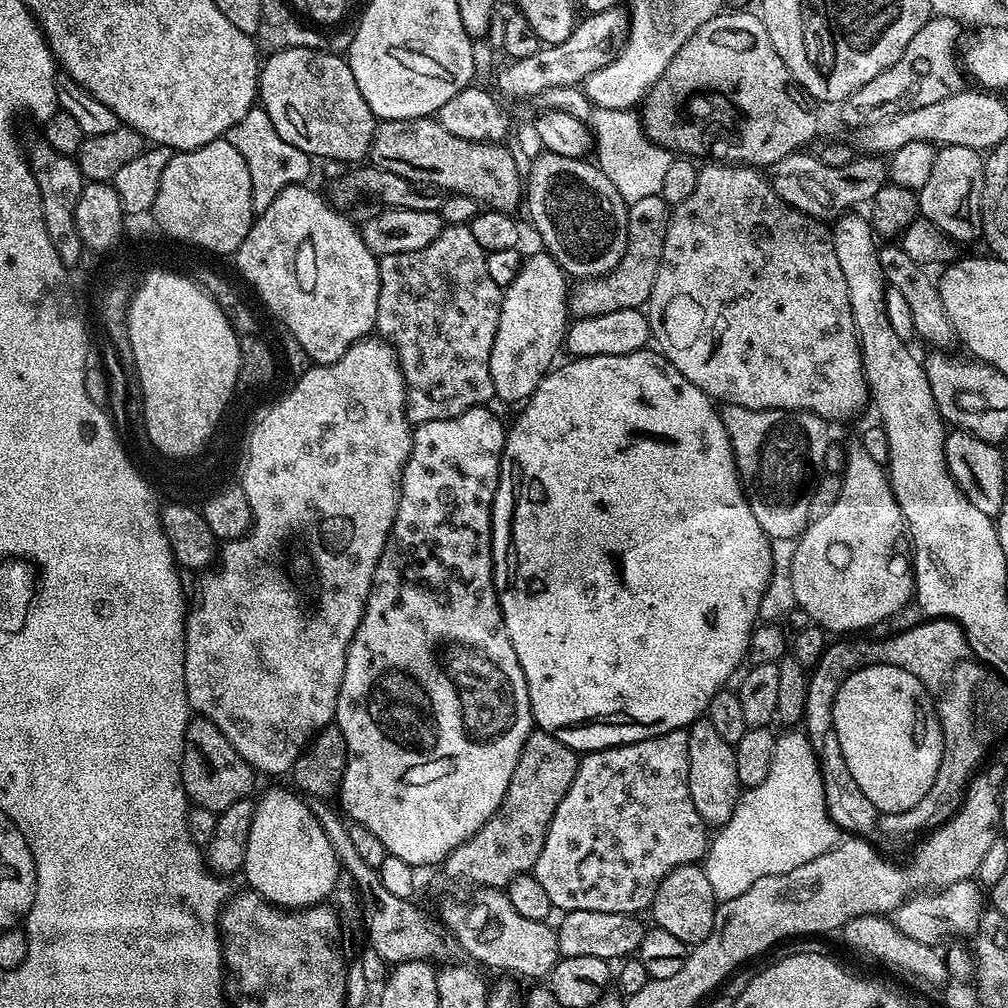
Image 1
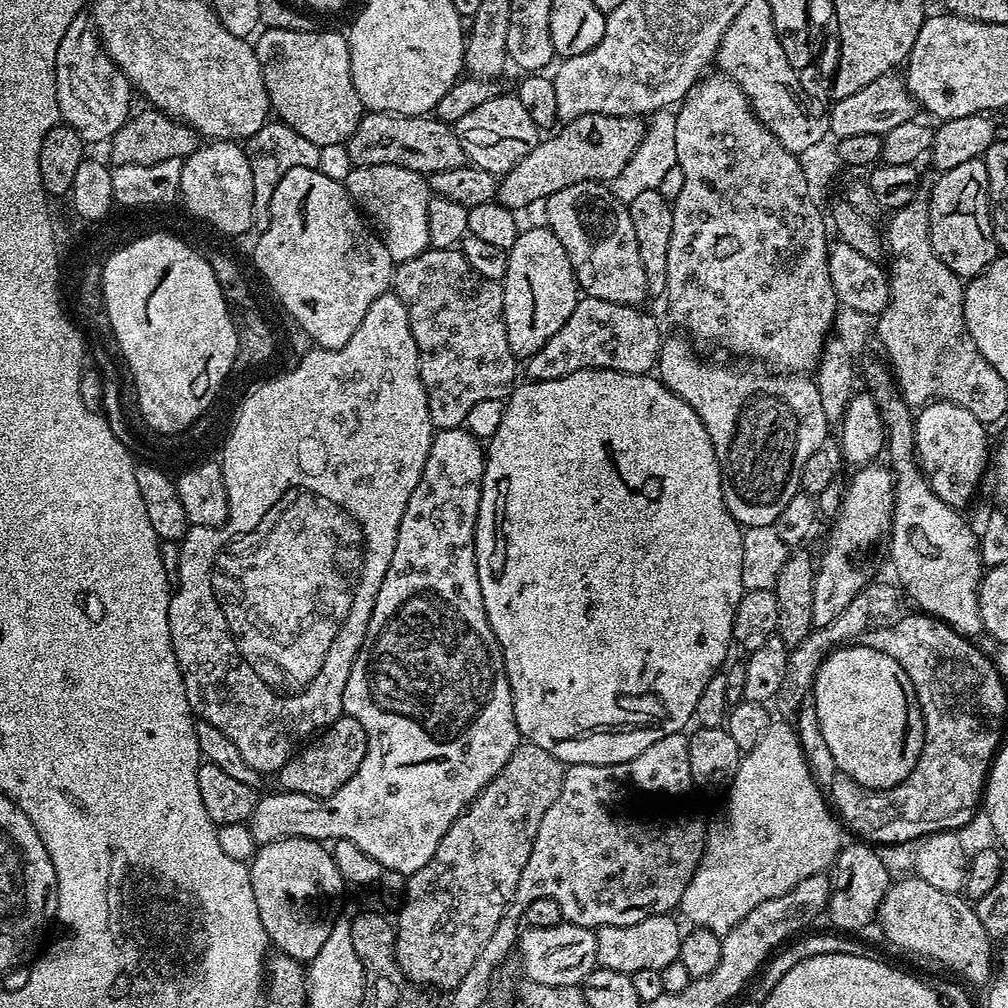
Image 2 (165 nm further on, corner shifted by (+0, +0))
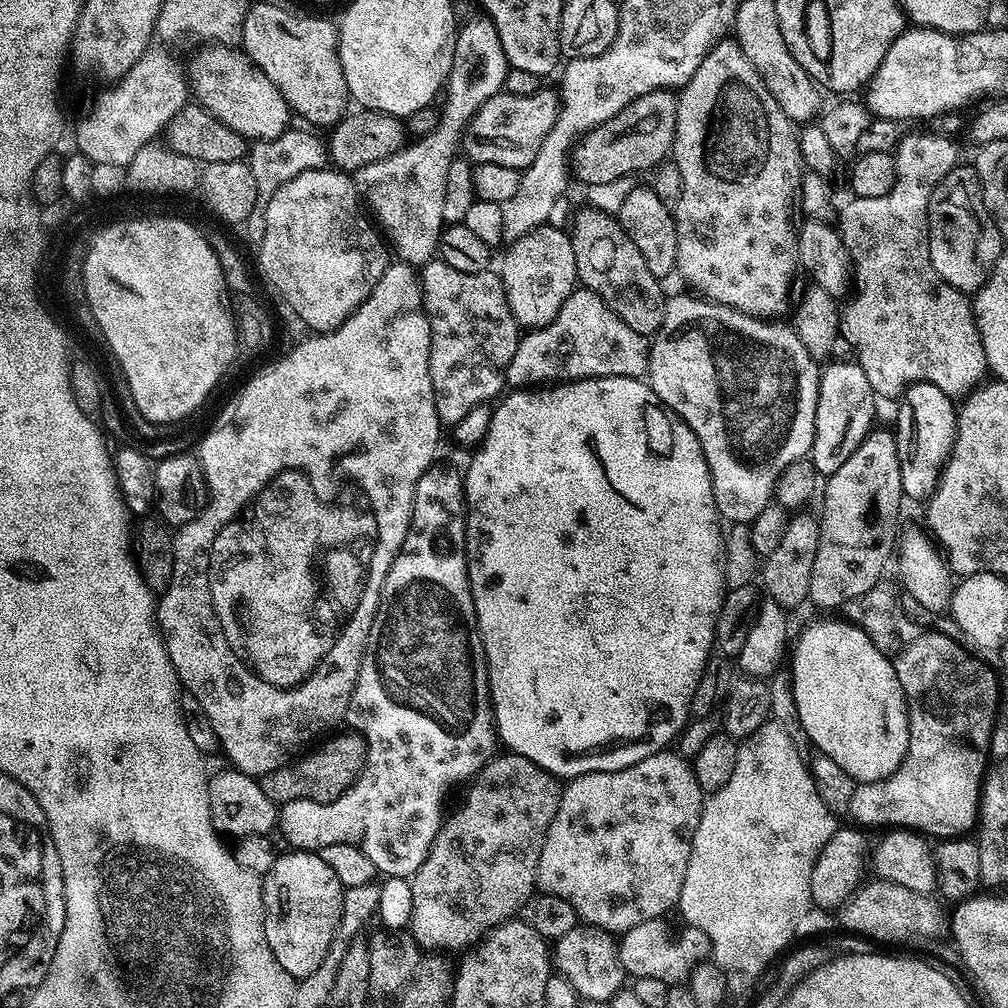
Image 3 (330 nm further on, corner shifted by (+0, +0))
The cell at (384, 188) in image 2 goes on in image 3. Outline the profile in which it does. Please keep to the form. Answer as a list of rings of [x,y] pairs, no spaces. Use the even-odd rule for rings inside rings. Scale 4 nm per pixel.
[[[478,16],[465,25],[463,23],[457,31],[454,62],[451,63],[451,72],[442,94],[444,102],[440,105],[434,130],[382,161],[360,167],[354,174],[357,189],[367,207],[378,216],[381,221],[379,227],[386,233],[391,249],[395,255],[397,252],[403,263],[423,266],[435,257],[446,222],[443,203],[450,166],[459,153],[457,150],[463,145],[473,117],[486,101],[503,89],[509,70],[508,59],[492,20]]]

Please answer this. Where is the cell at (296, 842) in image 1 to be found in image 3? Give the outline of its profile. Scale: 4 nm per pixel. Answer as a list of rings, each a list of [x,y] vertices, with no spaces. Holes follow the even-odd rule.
[[[288,850],[288,853],[277,855],[274,866],[262,878],[264,886],[264,925],[266,926],[266,942],[270,950],[274,950],[274,958],[278,958],[278,966],[286,970],[292,979],[299,982],[318,969],[330,948],[335,928],[343,910],[345,888],[338,882],[334,870],[322,862],[319,854],[312,850]]]

